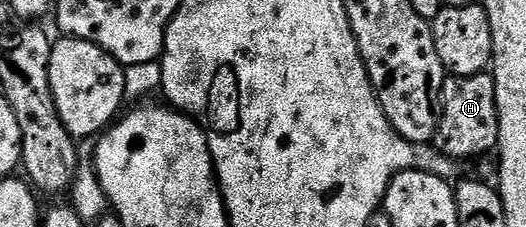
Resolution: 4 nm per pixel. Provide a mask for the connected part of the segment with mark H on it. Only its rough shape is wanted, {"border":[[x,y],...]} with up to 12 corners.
{"border":[[492,74],[446,78],[432,146],[464,161],[494,150]]}

